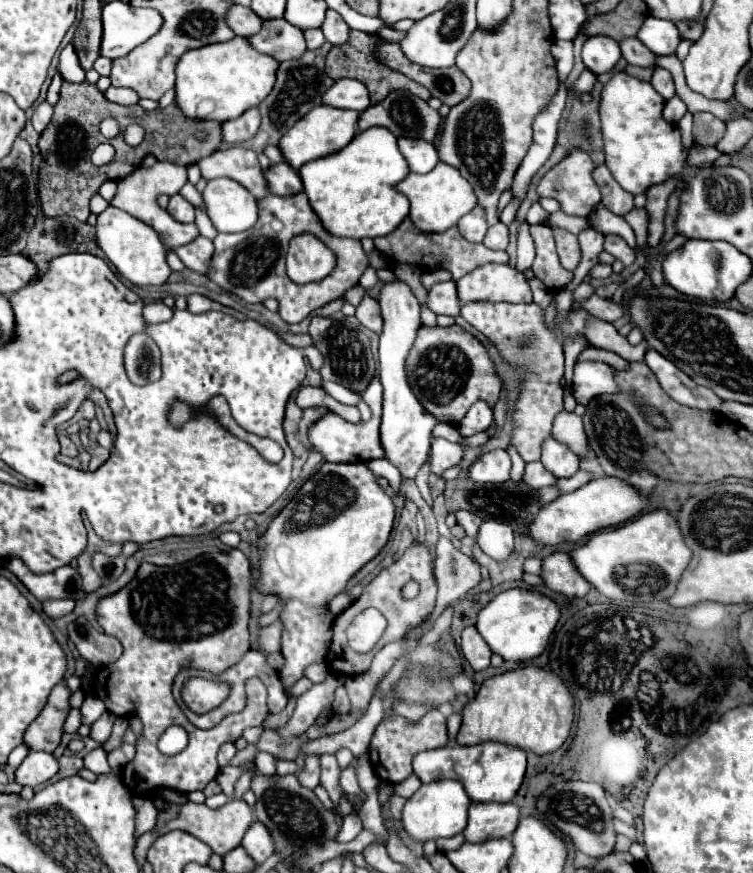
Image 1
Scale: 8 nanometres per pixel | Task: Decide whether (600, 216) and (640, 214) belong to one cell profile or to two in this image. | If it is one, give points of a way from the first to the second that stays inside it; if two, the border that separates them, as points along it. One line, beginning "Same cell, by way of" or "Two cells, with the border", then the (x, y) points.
Two cells, with the border (623, 216), (623, 219), (625, 219), (625, 221), (627, 221), (627, 223), (633, 228), (639, 247)

